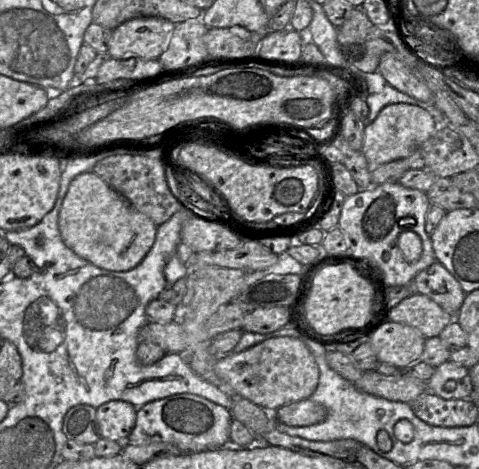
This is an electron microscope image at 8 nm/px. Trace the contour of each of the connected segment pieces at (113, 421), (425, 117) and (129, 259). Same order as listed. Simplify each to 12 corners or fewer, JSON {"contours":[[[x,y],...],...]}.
{"contours":[[[122,400],[96,408],[102,438],[124,443],[137,408]],[[385,106],[365,126],[370,172],[404,159],[437,130],[428,111]],[[98,175],[69,184],[58,227],[101,269],[146,257],[158,226]]]}

